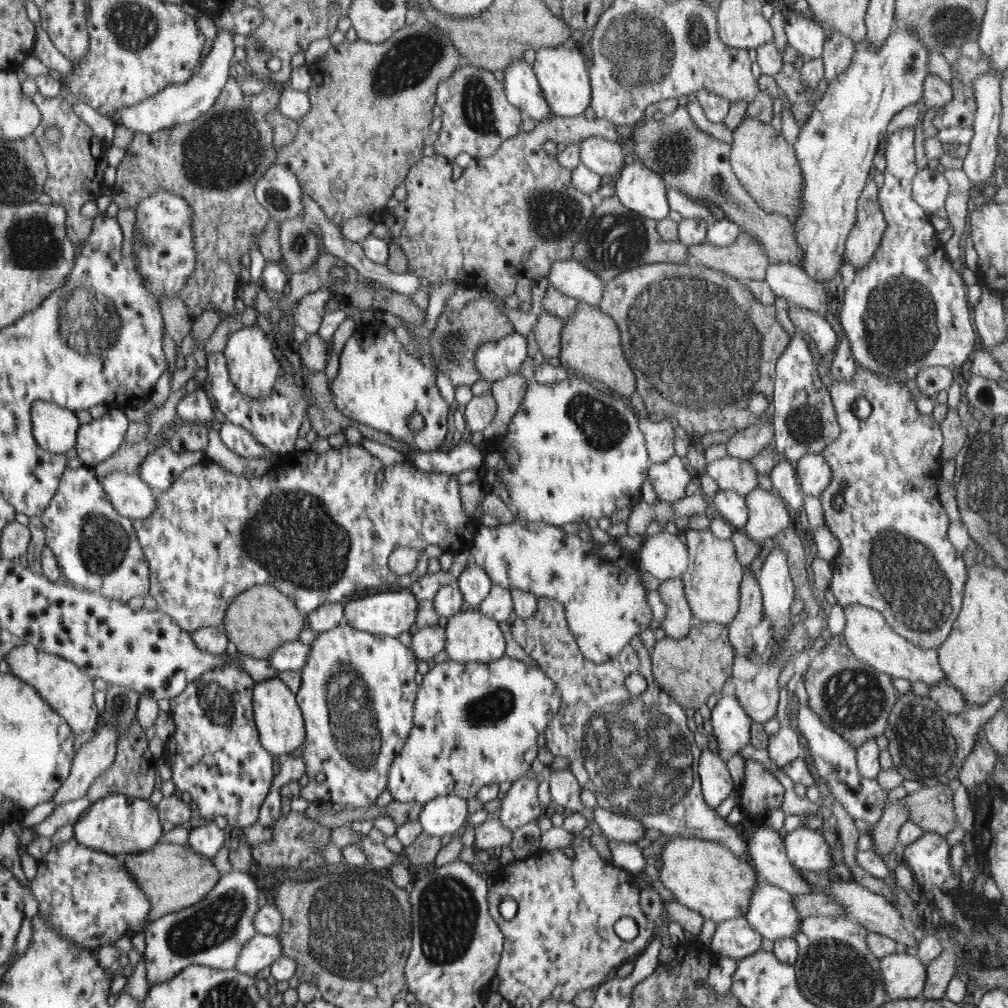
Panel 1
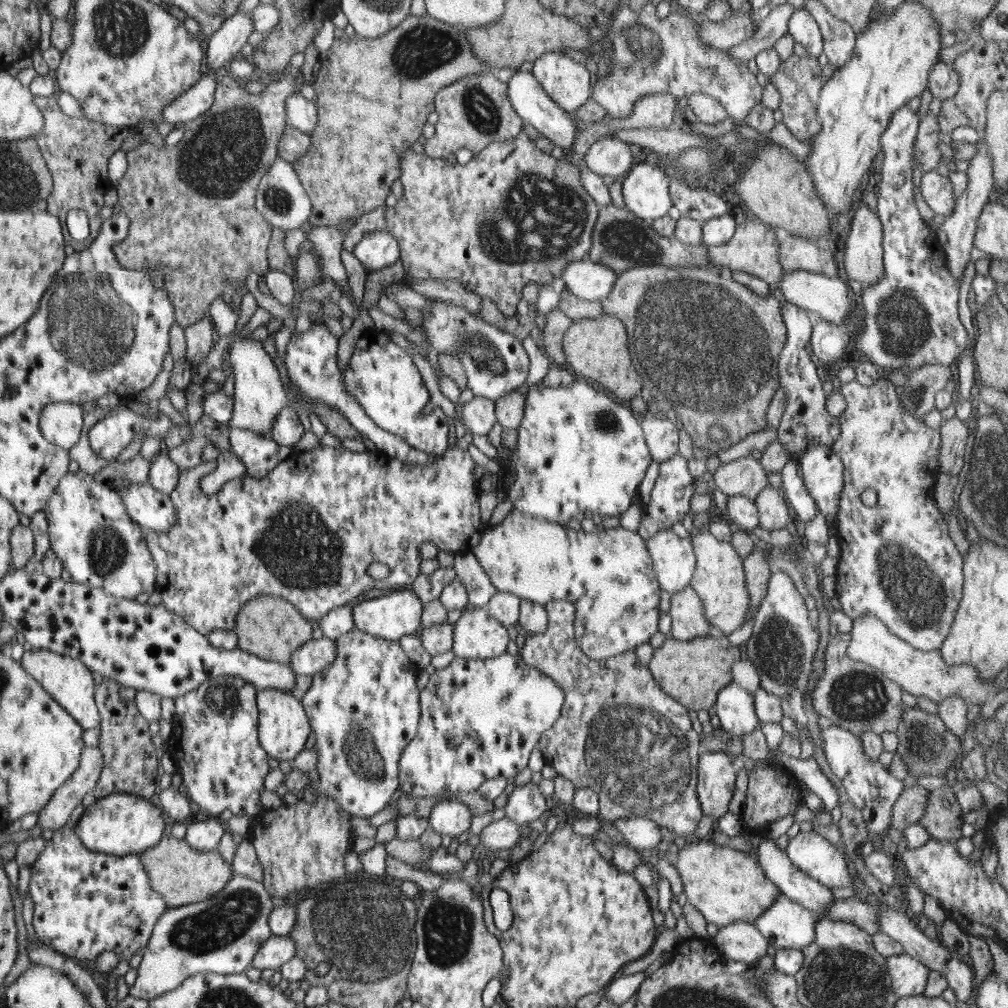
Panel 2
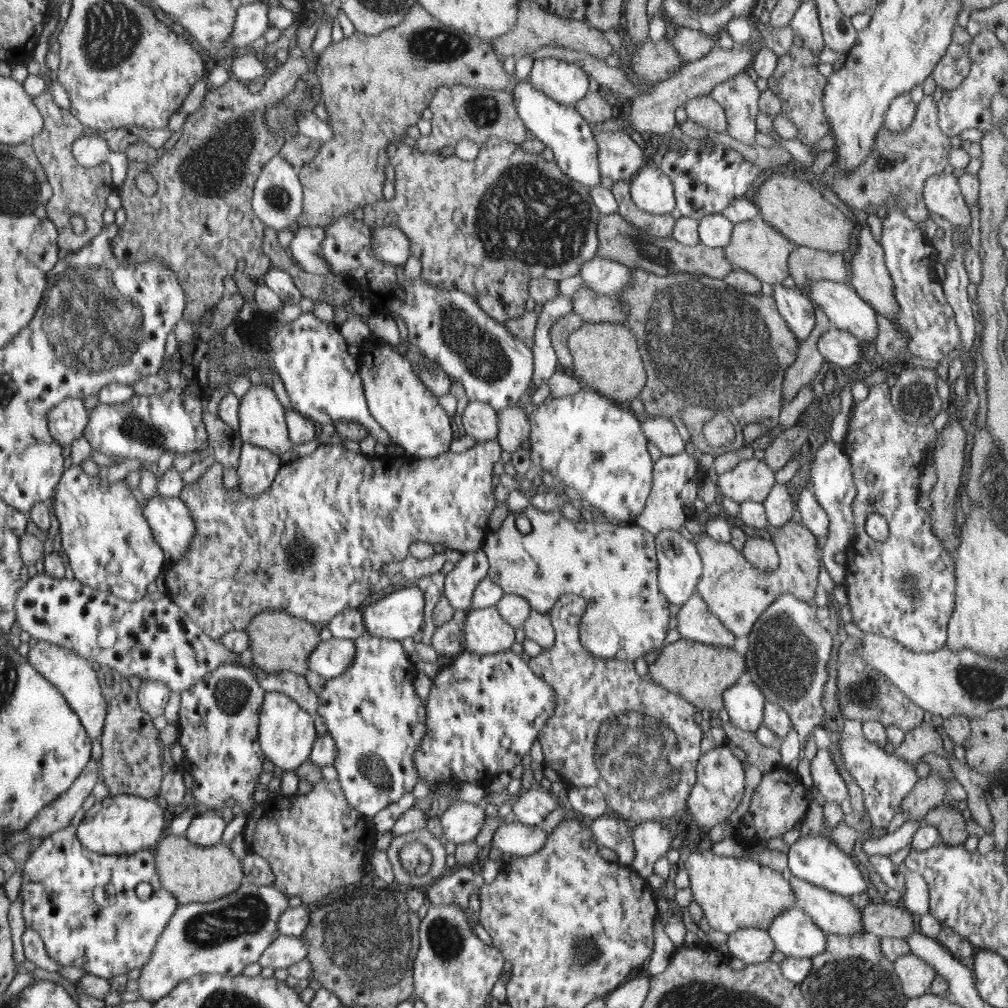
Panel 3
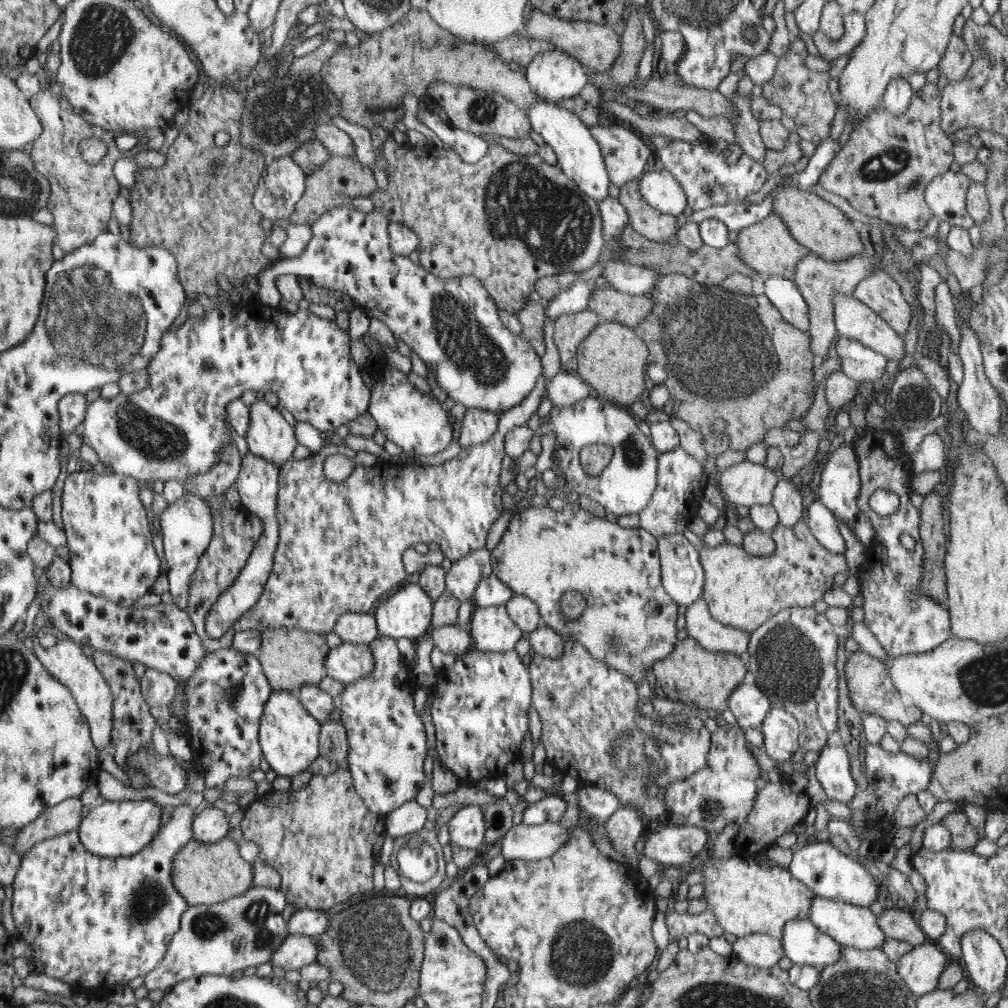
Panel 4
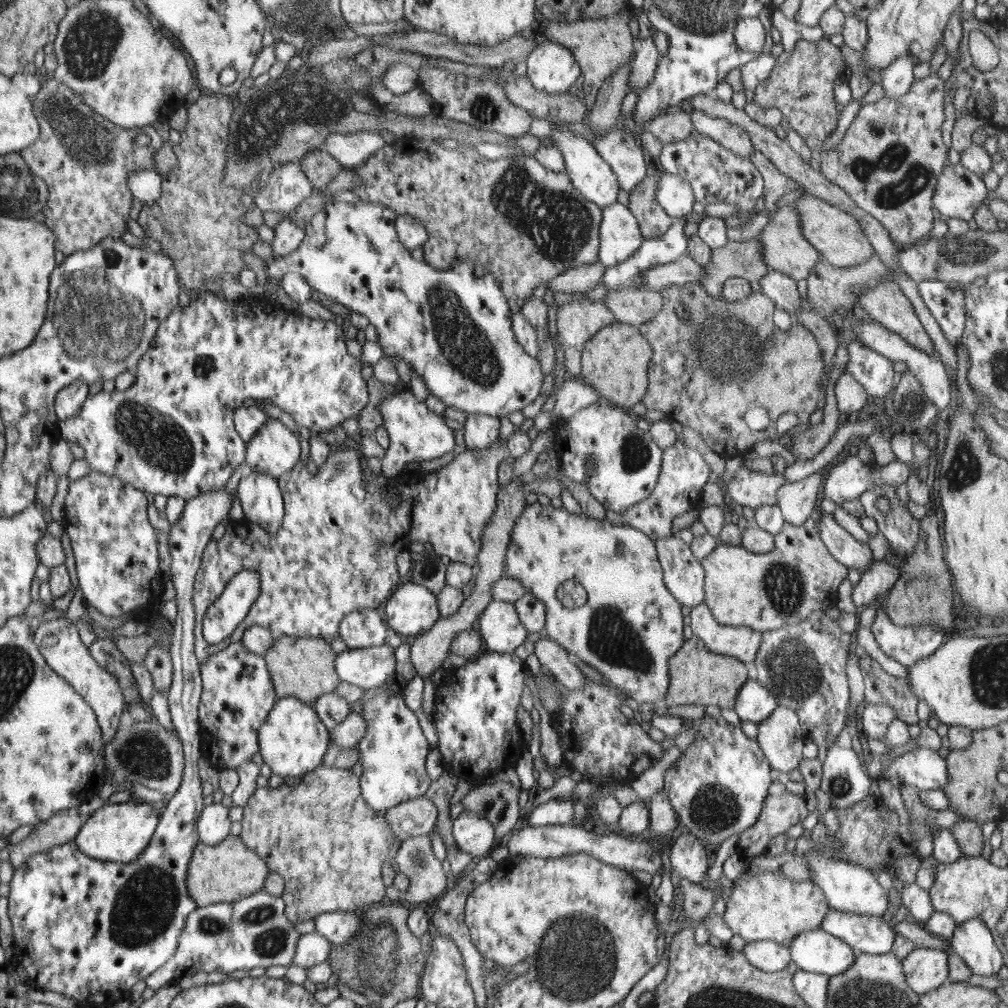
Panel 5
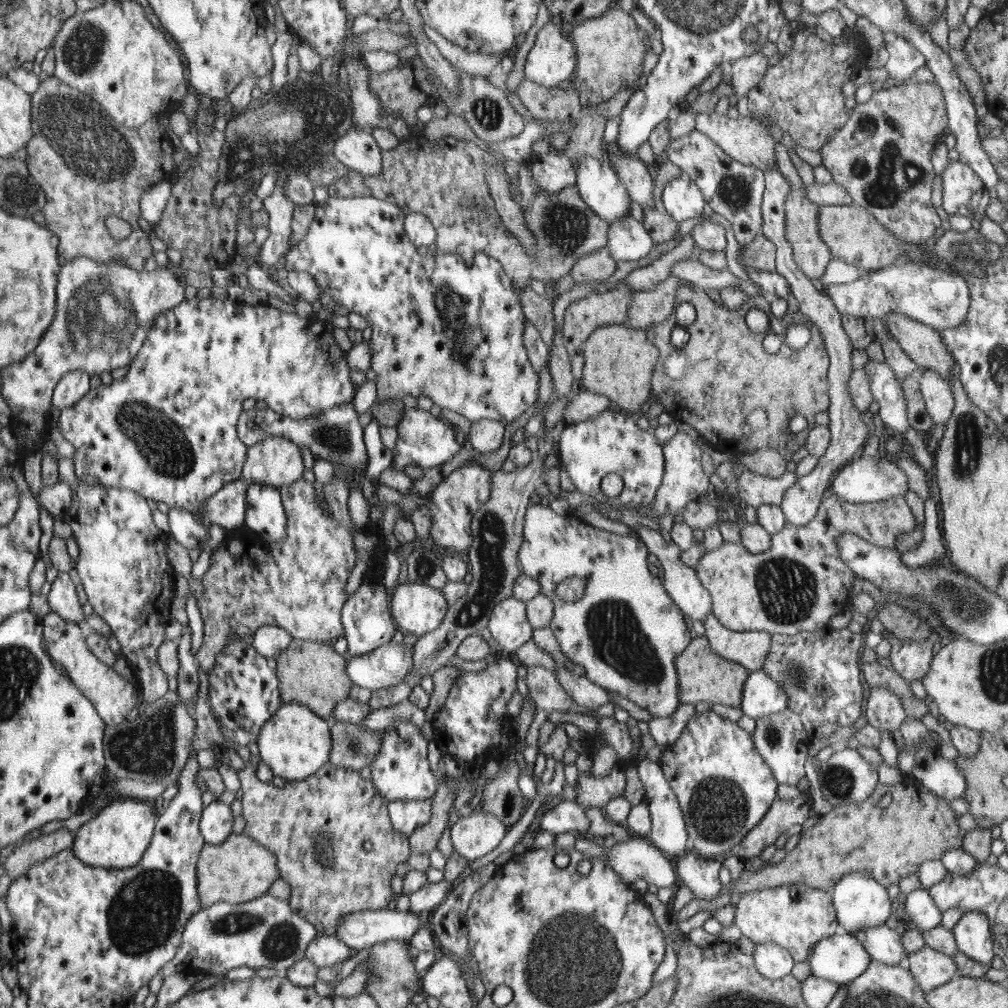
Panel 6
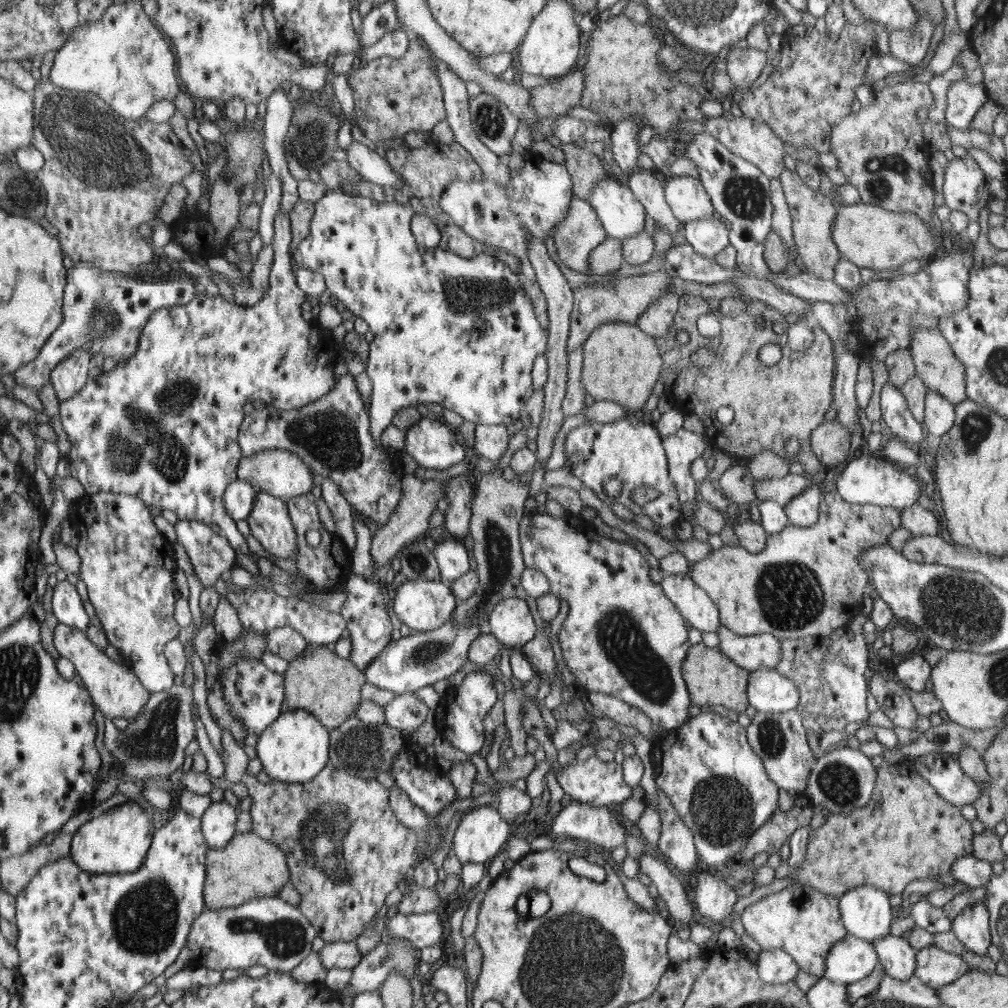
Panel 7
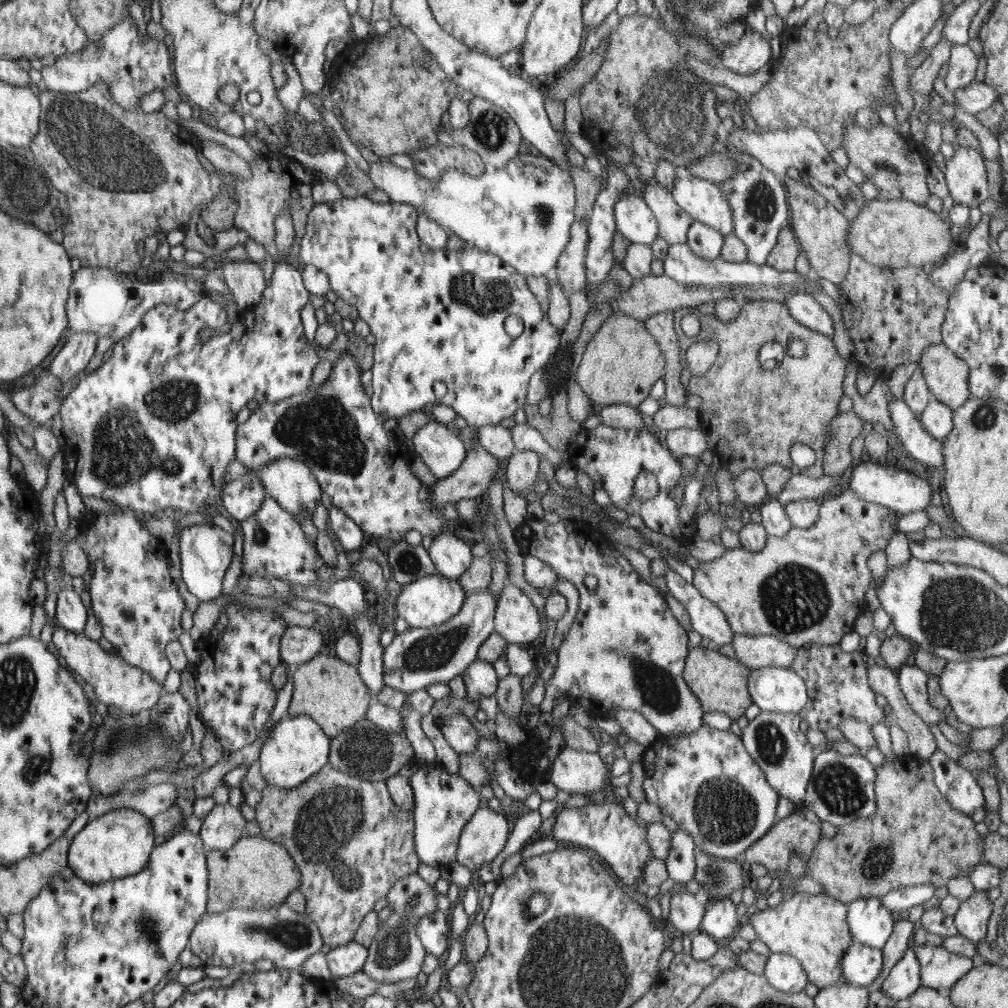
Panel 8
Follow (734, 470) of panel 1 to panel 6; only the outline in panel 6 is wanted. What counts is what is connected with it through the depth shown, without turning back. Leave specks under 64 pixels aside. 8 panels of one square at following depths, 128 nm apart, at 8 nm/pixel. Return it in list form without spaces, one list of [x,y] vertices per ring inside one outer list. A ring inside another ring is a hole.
[[[744,469],[737,480],[737,500],[744,500],[747,505],[758,508],[761,504],[781,504],[782,496],[794,482],[798,480],[796,473],[786,471],[779,478],[762,476]]]

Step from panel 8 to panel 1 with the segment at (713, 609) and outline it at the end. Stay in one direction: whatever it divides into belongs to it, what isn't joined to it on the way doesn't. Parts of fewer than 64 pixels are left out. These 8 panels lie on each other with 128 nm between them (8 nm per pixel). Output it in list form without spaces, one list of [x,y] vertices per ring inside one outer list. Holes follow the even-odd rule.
[[[667,531],[648,535],[639,554],[642,567],[661,582],[681,578],[688,568],[689,551],[683,537]]]

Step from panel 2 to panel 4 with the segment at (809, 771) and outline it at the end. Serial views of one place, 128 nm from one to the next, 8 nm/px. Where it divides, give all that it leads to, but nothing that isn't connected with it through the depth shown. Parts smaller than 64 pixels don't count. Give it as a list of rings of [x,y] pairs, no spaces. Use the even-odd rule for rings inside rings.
[[[837,730],[828,736],[828,740],[827,746],[816,757],[816,778],[828,800],[850,804],[858,792],[850,771],[850,756]]]

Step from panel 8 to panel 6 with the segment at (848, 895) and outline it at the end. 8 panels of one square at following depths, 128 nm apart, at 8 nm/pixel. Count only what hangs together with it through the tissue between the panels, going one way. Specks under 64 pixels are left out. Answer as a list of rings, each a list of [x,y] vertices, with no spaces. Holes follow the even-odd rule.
[[[905,775],[894,786],[881,785],[874,788],[872,795],[861,803],[833,807],[819,818],[819,822],[812,828],[801,833],[800,841],[796,847],[788,852],[781,862],[776,864],[764,864],[760,870],[742,870],[740,880],[734,886],[734,893],[746,893],[750,890],[763,890],[775,888],[781,885],[795,885],[801,883],[814,889],[832,892],[834,886],[848,872],[862,872],[870,876],[886,889],[892,885],[898,885],[902,878],[908,874],[916,874],[921,864],[926,860],[938,860],[944,852],[962,849],[964,833],[958,825],[957,815],[946,799],[938,797],[915,778]],[[890,795],[892,800],[886,808],[880,808],[880,798]]]

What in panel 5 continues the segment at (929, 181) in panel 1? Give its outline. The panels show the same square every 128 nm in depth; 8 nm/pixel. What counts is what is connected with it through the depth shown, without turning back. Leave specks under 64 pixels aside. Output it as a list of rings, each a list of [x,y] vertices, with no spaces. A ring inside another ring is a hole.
[[[948,162],[937,178],[936,188],[934,188],[934,195],[932,196],[932,206],[940,214],[944,214],[947,219],[964,219],[968,222],[972,220],[974,212],[982,206],[982,202],[987,198],[988,188],[982,177],[979,177],[975,172],[968,170],[960,163],[953,165]]]

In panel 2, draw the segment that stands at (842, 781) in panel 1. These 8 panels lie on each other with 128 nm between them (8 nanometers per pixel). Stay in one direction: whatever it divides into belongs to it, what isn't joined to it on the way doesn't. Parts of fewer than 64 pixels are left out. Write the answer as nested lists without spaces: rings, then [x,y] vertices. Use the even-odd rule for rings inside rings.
[[[836,726],[827,729],[820,728],[820,731],[825,743],[824,753],[826,753],[830,769],[844,784],[850,801],[861,812],[867,828],[879,836],[887,832],[892,821],[892,810],[896,799],[904,791],[903,780],[892,776],[890,770],[882,766],[879,760],[871,760],[868,757],[858,735]]]

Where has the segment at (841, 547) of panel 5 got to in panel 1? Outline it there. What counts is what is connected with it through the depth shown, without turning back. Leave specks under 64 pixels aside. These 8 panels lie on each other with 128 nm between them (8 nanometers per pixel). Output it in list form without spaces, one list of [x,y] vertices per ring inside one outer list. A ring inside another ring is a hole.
[[[788,460],[779,461],[769,474],[773,490],[783,498],[789,510],[800,511],[804,506],[805,495],[800,488],[796,470]]]

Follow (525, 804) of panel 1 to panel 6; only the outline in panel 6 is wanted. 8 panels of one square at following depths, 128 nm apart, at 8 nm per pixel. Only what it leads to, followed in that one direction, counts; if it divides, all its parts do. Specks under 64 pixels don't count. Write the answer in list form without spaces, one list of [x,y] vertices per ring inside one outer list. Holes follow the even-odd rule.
[[[562,801],[558,806],[546,812],[540,822],[541,829],[550,833],[585,833],[590,828],[590,820],[585,808],[576,801]]]

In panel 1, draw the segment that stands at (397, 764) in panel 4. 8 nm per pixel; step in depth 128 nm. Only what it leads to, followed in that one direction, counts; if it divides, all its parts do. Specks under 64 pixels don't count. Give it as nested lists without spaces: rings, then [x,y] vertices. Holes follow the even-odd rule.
[[[340,624],[328,632],[316,633],[315,639],[310,644],[310,656],[308,662],[302,666],[301,685],[298,690],[297,699],[298,706],[301,707],[302,714],[305,719],[305,745],[301,747],[301,758],[305,760],[306,775],[308,775],[308,784],[301,791],[301,797],[308,802],[325,801],[332,803],[341,803],[348,808],[364,808],[374,805],[384,790],[389,786],[389,771],[397,758],[397,755],[404,750],[406,738],[409,738],[410,728],[413,726],[414,704],[417,700],[416,690],[418,684],[414,680],[416,676],[416,660],[412,656],[412,652],[408,650],[406,654],[406,646],[398,640],[398,637],[386,637],[380,634],[370,634],[363,630],[356,630],[348,624]]]

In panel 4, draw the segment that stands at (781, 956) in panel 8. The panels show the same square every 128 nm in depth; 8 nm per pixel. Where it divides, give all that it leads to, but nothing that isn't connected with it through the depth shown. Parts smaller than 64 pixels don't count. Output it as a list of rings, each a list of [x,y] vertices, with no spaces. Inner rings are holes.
[[[760,933],[737,937],[732,950],[732,954],[742,962],[758,969],[772,968],[785,956],[781,940]]]

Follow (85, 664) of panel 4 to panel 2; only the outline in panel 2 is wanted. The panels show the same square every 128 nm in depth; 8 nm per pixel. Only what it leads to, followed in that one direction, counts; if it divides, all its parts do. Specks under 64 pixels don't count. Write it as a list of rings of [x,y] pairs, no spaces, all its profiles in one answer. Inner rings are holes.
[[[26,647],[20,659],[20,665],[37,679],[68,713],[78,720],[78,725],[89,730],[100,724],[98,705],[94,700],[94,678],[92,678],[92,672],[85,664],[82,664],[80,659],[58,654],[48,649]]]

